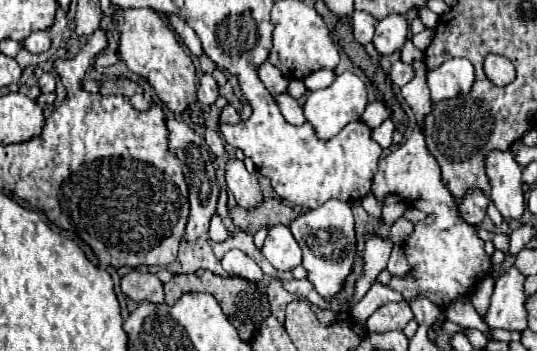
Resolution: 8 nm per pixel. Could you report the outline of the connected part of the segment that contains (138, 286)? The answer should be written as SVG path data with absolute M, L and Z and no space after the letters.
M129 271L121 279L121 291L137 303L163 303L163 283L151 273Z

